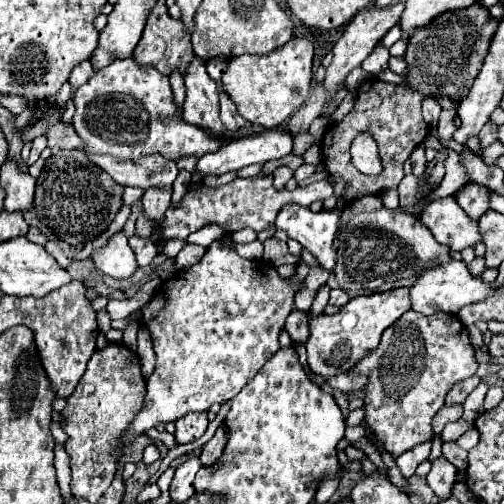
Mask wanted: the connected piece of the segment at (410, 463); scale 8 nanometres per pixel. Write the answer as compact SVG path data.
M426 441L426 443L422 443L422 445L412 447L412 449L406 451L402 457L396 457L396 459L394 459L396 465L400 467L404 479L410 479L410 477L414 475L416 467L418 467L422 461L428 459L428 455L430 455L430 447L432 447L432 443Z

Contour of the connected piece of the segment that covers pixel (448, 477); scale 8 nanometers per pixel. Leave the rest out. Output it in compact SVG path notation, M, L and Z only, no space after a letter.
M438 457L432 463L430 473L426 475L428 485L432 487L432 491L438 495L438 499L450 499L452 497L452 487L456 483L456 467L446 461L444 457Z

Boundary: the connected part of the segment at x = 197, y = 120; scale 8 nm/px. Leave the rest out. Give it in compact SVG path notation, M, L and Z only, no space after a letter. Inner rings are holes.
M196 57L194 63L190 63L184 83L186 83L186 101L182 119L194 127L208 131L210 135L222 137L226 133L226 127L222 127L222 121L218 117L220 113L218 85L208 77L202 59Z

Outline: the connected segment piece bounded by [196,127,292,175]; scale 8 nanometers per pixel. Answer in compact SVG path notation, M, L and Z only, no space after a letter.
M282 127L264 129L262 133L230 141L222 151L206 153L196 165L198 175L222 175L238 171L252 163L282 159L292 151L292 135Z

